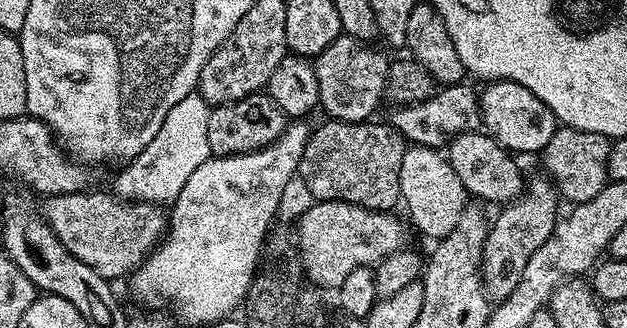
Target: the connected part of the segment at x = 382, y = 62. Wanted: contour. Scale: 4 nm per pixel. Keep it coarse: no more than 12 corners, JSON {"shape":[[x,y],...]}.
{"shape":[[341,35],[314,58],[322,112],[365,121],[391,61]]}

